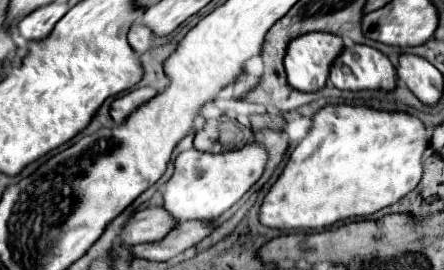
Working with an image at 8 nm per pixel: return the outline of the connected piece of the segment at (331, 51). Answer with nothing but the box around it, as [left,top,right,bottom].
[285,33,343,93]

